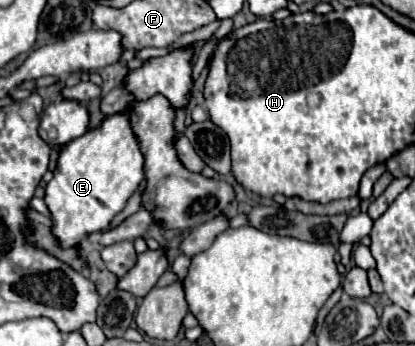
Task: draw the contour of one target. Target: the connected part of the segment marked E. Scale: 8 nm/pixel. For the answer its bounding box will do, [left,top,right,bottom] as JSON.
[44,114,144,248]

